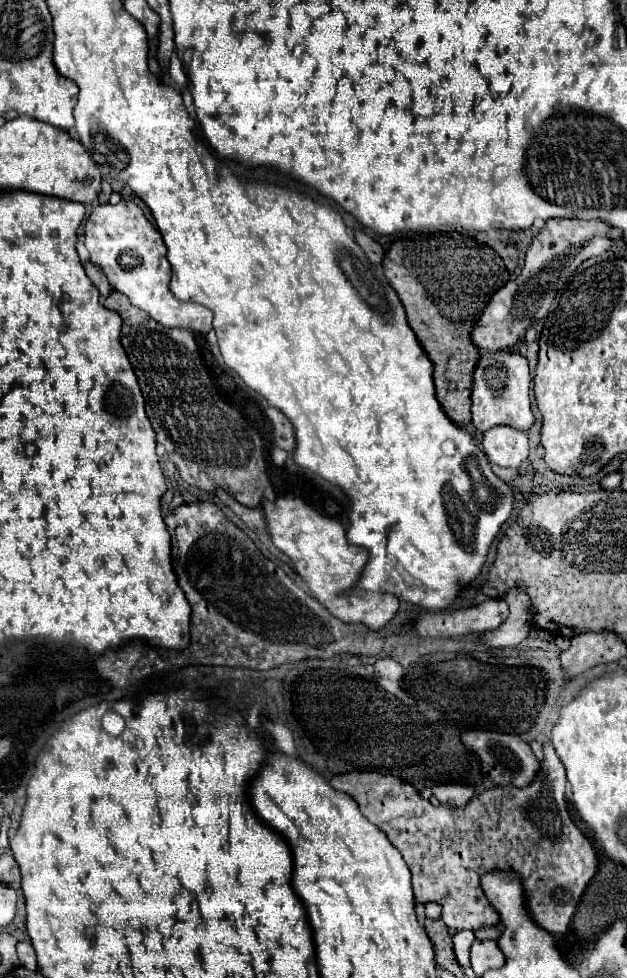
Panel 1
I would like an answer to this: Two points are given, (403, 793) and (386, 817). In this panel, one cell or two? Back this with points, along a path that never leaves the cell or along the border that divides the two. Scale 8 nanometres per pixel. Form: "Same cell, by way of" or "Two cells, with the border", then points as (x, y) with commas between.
Same cell, by way of (395, 806)

